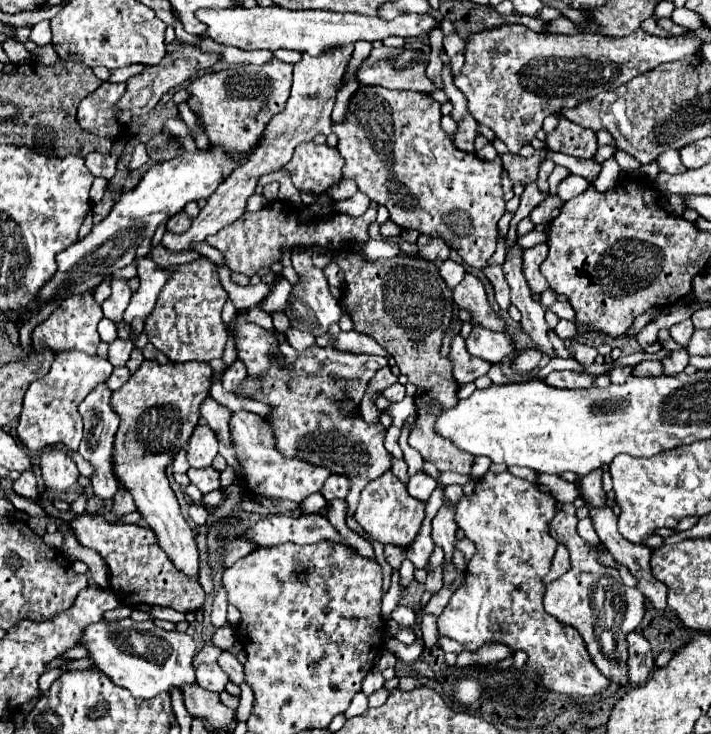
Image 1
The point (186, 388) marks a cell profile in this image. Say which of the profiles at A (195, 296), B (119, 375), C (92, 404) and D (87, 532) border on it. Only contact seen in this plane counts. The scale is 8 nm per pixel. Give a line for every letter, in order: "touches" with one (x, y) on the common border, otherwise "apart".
A: touches (189, 360)
B: touches (123, 383)
C: touches (113, 438)
D: touches (169, 557)

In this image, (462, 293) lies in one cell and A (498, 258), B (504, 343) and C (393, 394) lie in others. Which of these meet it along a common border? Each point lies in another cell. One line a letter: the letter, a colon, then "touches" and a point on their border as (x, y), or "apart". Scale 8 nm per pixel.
A: apart
B: touches (488, 328)
C: apart

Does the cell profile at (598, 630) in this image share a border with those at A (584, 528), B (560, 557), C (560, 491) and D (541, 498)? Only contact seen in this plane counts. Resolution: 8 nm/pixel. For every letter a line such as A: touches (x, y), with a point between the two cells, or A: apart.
A: touches (581, 537)
B: touches (569, 560)
C: touches (564, 503)
D: touches (578, 633)

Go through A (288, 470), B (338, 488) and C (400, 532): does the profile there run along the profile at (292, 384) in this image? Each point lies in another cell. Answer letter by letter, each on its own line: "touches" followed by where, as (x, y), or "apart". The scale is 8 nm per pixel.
A: touches (294, 456)
B: touches (349, 480)
C: touches (371, 481)

